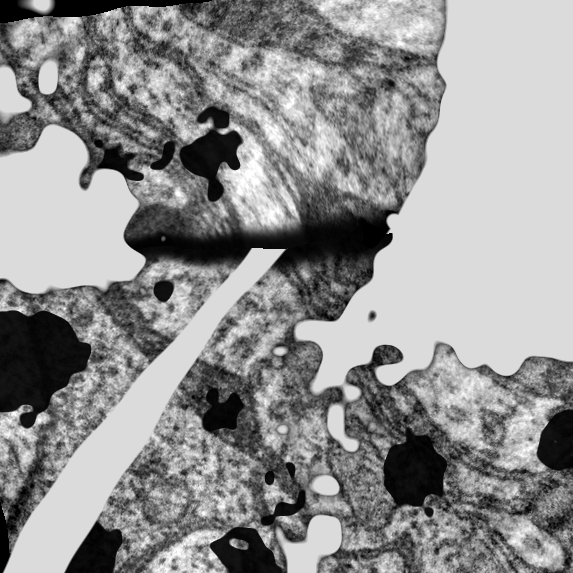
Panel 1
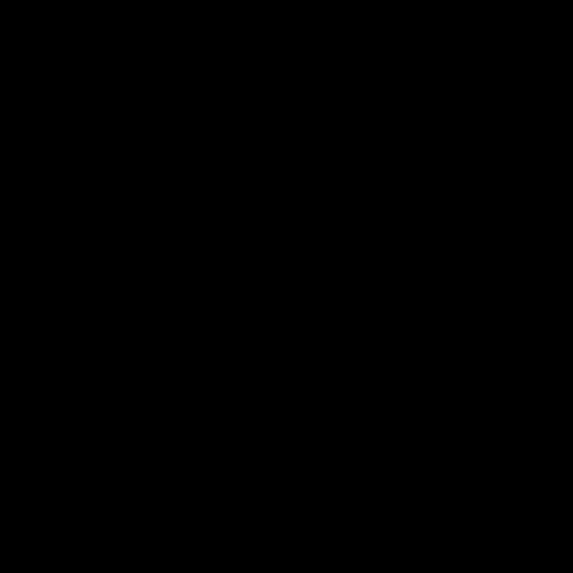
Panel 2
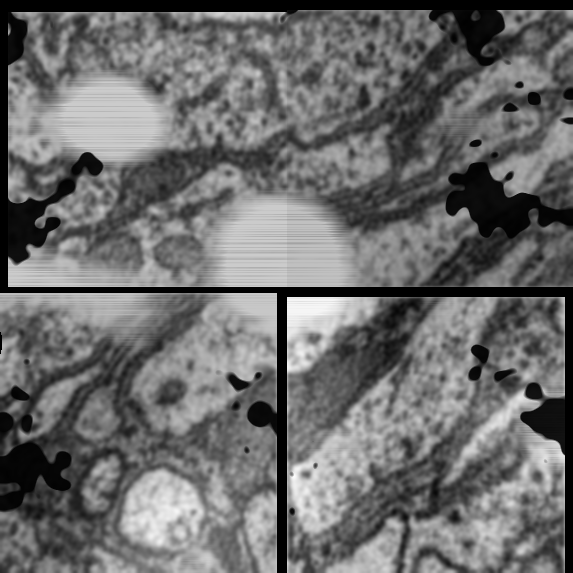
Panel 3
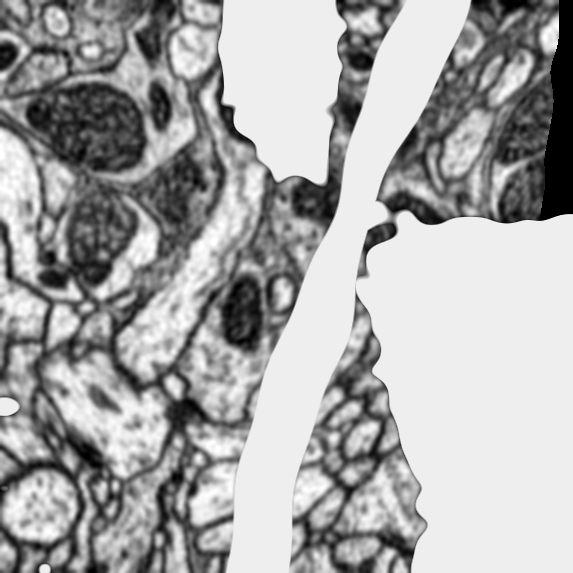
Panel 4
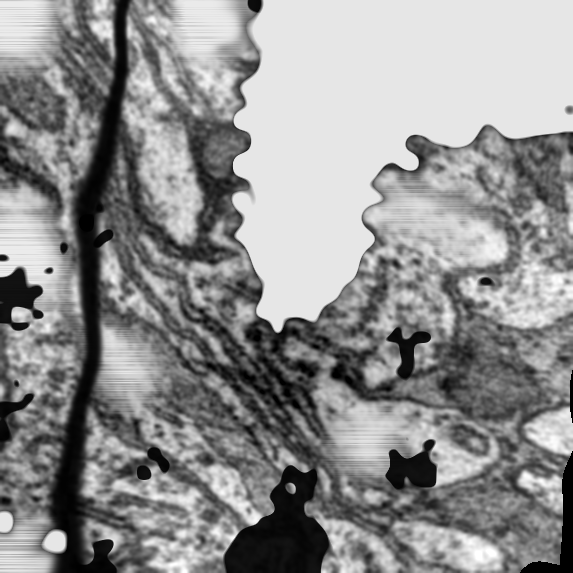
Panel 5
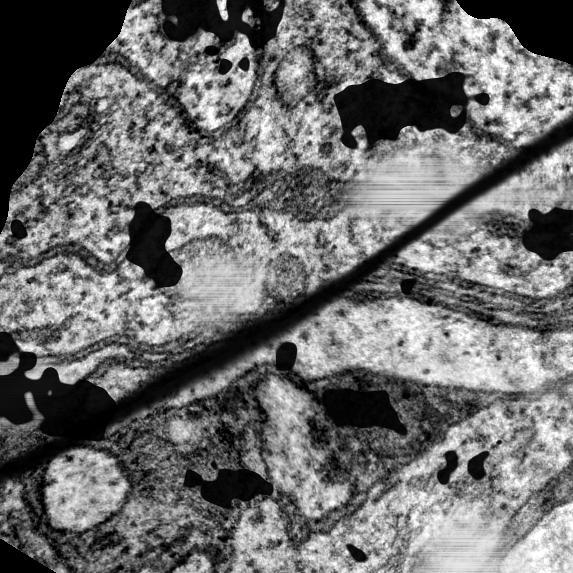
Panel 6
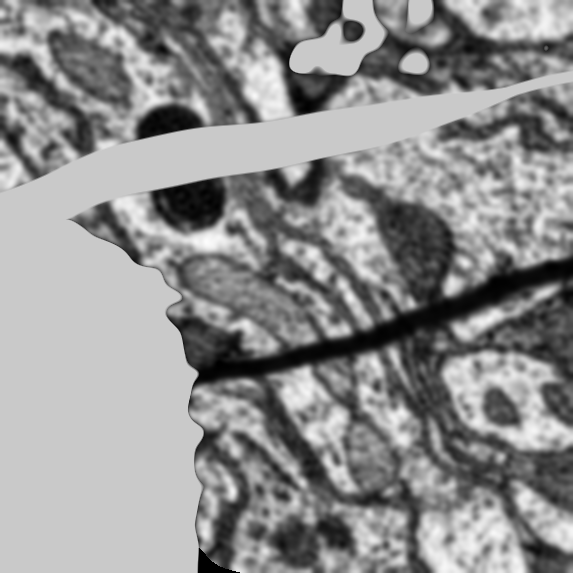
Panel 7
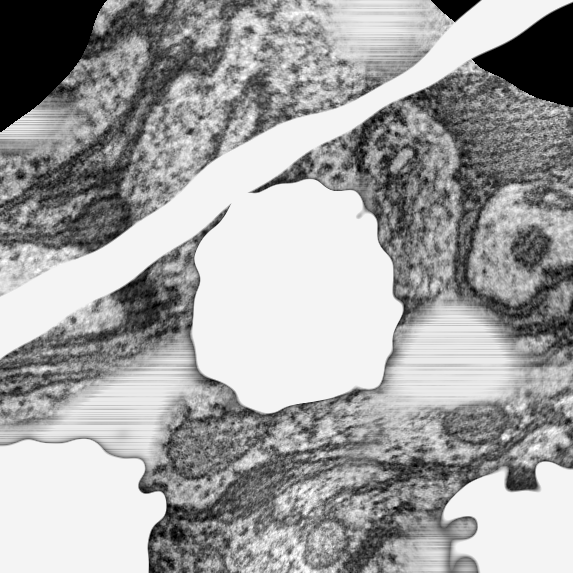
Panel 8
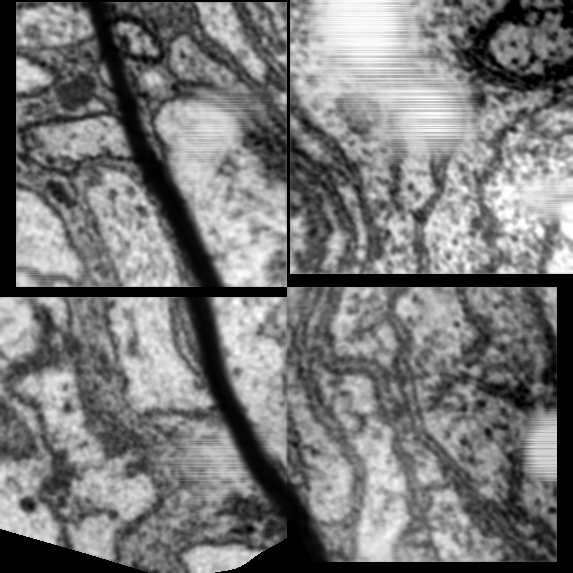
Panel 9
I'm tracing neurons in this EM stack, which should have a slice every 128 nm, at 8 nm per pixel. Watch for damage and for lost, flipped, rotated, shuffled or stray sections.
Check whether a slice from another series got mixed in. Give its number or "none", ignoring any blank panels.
4

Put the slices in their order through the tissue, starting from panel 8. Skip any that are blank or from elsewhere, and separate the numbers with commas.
8, 7, 5, 1, 6, 3, 9

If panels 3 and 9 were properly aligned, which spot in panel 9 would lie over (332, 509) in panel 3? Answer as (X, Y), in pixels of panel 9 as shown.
(81, 194)

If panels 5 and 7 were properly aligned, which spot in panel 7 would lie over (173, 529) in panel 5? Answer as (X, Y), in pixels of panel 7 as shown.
(262, 475)

